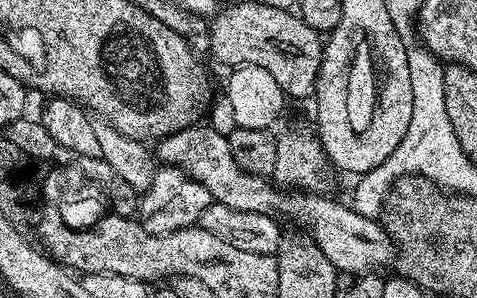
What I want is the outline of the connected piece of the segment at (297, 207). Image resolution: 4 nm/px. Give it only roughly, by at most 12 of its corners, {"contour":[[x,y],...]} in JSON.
{"contour":[[209,124],[163,139],[161,163],[242,212],[288,214],[330,264],[393,265],[377,219],[246,173]]}

